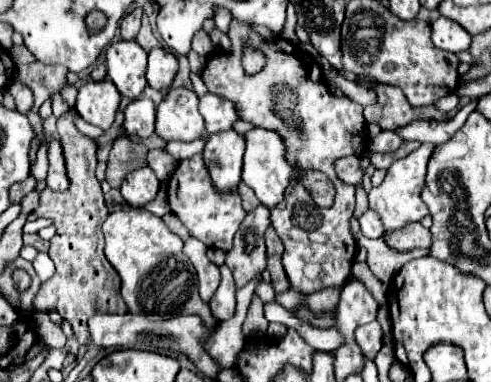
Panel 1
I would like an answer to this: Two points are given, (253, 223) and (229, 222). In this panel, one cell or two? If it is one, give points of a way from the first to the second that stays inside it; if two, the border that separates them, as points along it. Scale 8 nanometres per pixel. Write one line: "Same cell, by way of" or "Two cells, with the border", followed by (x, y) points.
Two cells, with the border (227, 252), (233, 248), (234, 236), (247, 213)

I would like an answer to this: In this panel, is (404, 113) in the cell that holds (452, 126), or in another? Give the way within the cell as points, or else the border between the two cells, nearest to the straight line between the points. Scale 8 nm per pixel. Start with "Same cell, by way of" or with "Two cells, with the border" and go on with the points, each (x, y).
Two cells, with the border (396, 132), (398, 128), (406, 127), (406, 124), (413, 123), (414, 120), (445, 122), (446, 120), (450, 119)

